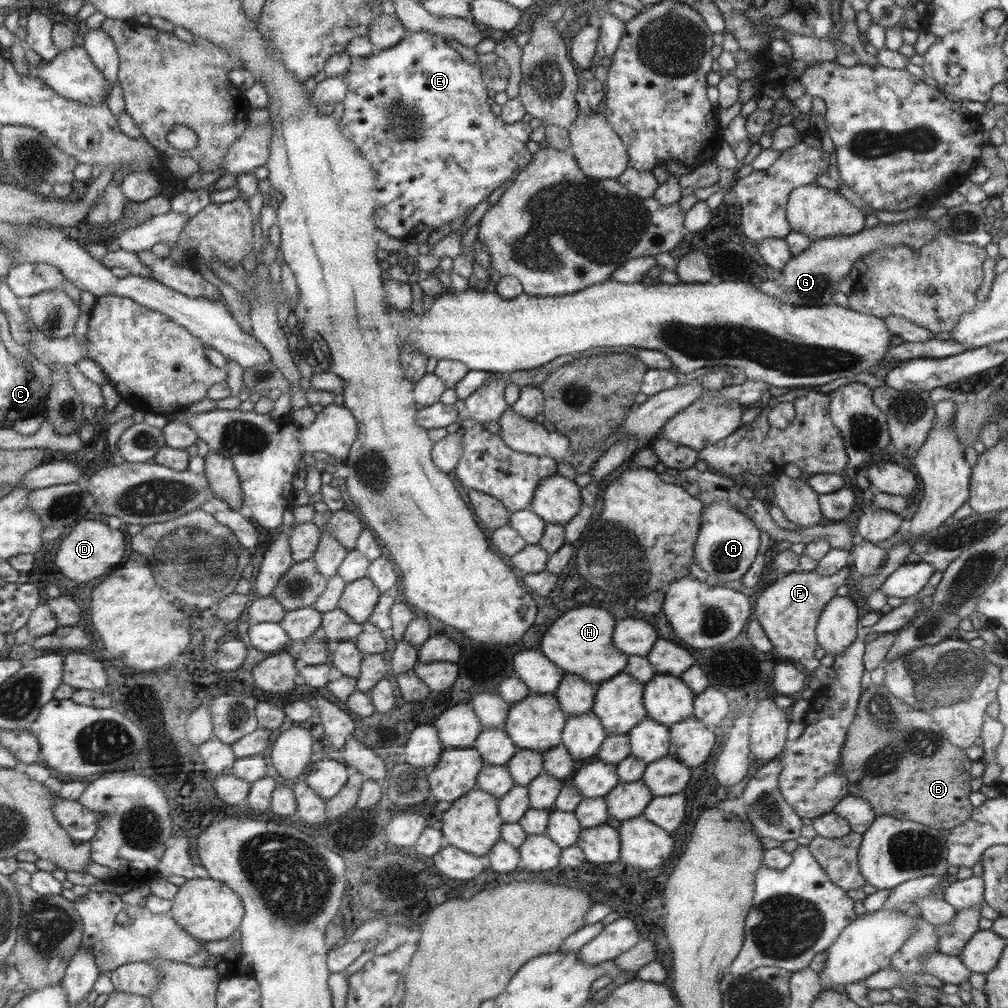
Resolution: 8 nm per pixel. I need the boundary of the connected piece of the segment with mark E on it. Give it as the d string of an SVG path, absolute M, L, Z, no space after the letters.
M407 32L395 46L369 54L359 62L352 61L342 77L347 88L339 122L346 137L356 144L375 171L374 223L391 238L407 241L425 228L437 229L449 222L451 231L457 230L476 204L503 181L509 184L513 171L518 173L533 158L525 148L532 131L529 123L505 124L493 115L479 65L461 59L448 40L436 34Z

